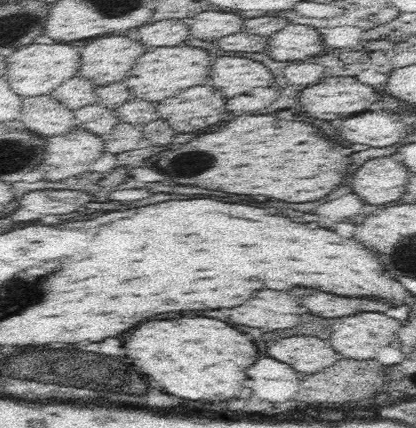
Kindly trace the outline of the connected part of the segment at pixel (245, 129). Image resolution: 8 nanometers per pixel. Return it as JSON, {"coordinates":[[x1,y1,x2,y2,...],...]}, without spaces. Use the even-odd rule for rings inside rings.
{"coordinates":[[270,113,270,115,236,117,218,133,206,133,192,139,190,143,170,147,159,154,162,157,158,161,147,162,153,167,160,167,162,173,168,175,170,181,176,185,198,185,204,189,220,189,236,195,266,195,270,199,280,199,288,203,306,203,328,195,332,189,336,189,342,183,342,175,344,175,342,171,346,169,346,165,340,159,346,159,350,155,346,151,348,149,340,149,336,143,312,133,310,125,296,123,296,121,282,121,276,117,276,113],[206,157,208,161,202,165,198,159,206,159]]}

